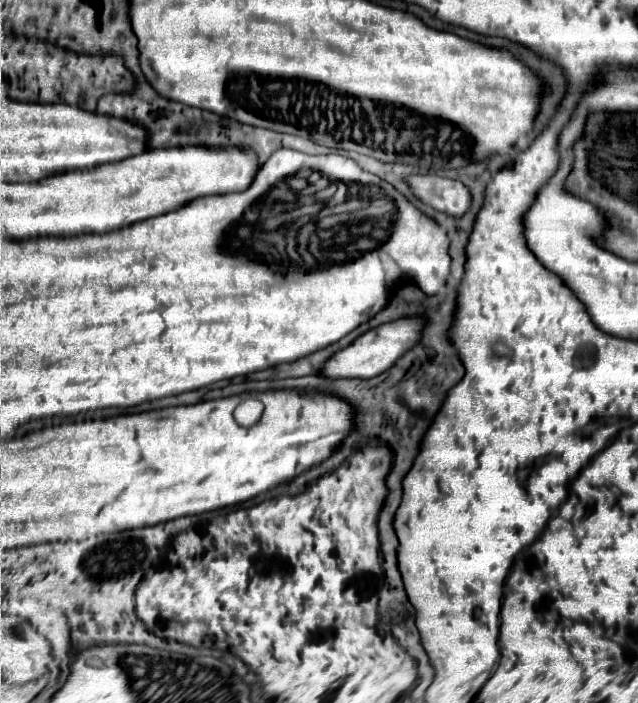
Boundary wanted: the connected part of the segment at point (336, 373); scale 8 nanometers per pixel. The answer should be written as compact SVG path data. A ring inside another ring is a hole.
M403 318L403 320L395 320L389 324L381 324L369 332L365 332L363 336L359 336L353 344L349 344L347 348L335 352L319 370L325 378L329 380L339 380L339 378L373 378L381 372L385 372L387 368L391 368L409 348L413 348L413 344L417 344L419 336L421 336L421 328L423 328L423 320L421 318Z

